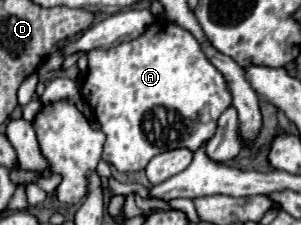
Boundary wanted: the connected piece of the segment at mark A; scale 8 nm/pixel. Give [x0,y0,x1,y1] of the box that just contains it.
[82,21,232,173]

